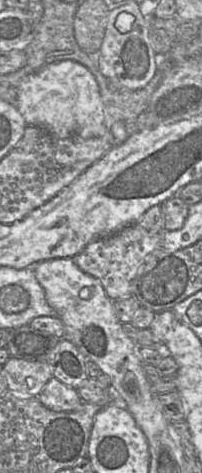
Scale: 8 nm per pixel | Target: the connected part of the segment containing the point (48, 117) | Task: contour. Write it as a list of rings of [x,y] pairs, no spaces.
[[[77,61],[53,62],[27,75],[17,87],[17,99],[17,108],[27,125],[43,128],[56,137],[99,137],[108,130],[98,83],[90,70]]]

